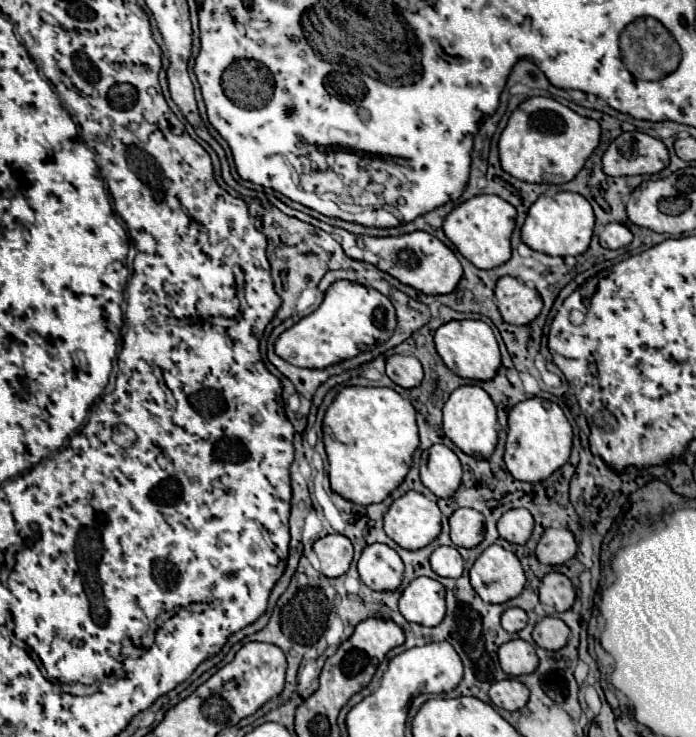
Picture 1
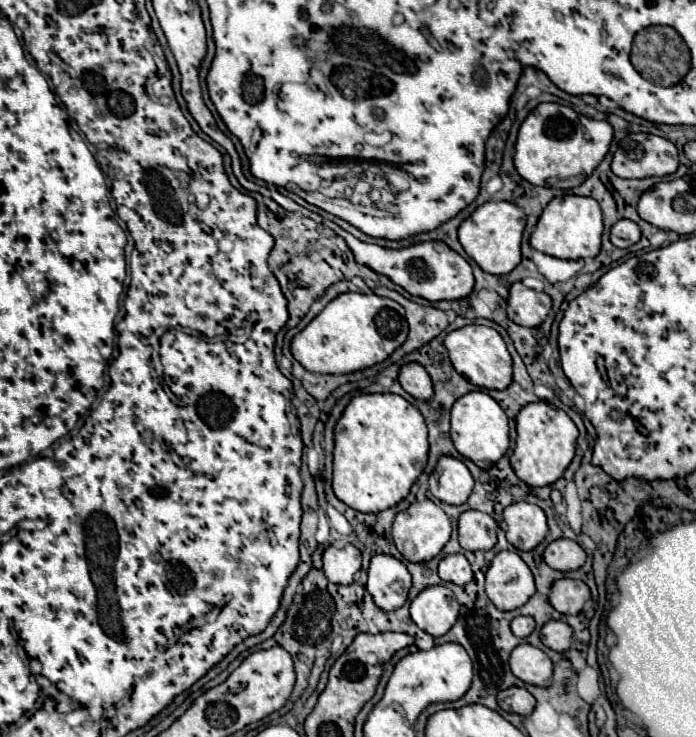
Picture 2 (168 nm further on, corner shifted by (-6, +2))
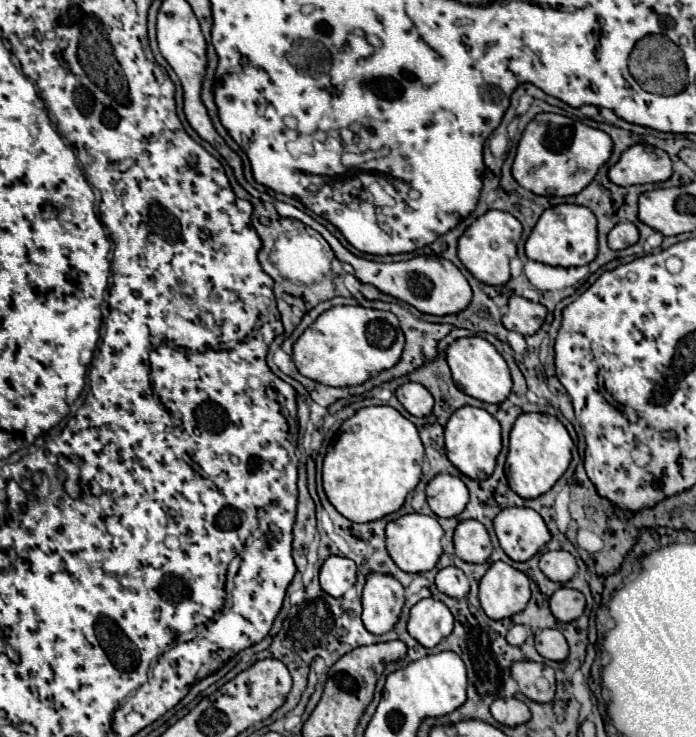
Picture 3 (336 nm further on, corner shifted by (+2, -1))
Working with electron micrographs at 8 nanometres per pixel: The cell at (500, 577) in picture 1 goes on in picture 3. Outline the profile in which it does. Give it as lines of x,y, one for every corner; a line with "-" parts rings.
492,562
480,580
478,598
492,620
510,618
522,612
530,600
528,578
506,562

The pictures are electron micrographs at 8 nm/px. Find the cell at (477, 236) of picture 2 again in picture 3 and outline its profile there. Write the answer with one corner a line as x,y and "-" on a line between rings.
488,210
478,216
458,240
458,258
468,268
468,272
490,286
506,284
510,278
510,260
516,258
516,242
522,234
522,224
508,212

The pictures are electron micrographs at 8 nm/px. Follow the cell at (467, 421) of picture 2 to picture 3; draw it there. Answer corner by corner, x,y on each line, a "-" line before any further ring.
464,406
458,408
446,428
444,428
444,440
446,440
446,452
450,462
468,478
474,480
484,480
492,474
494,466
496,466
496,458
502,450
502,442
500,442
500,424
494,416
490,416
484,408
478,406

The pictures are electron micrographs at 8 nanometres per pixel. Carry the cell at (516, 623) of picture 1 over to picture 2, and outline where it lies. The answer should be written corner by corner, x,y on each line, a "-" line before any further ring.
518,615
514,621
512,621
512,633
516,635
516,637
528,637
532,631
534,631
534,627
536,627
536,623
534,623
534,619
532,617
524,617
524,615

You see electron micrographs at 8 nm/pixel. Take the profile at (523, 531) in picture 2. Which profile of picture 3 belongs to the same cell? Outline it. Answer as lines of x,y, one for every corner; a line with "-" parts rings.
504,508
494,518
494,530
502,550
514,562
530,560
550,540
542,516
532,508

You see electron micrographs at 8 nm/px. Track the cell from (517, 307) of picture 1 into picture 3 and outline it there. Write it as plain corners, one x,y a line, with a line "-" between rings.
510,296
508,312
502,316
502,324
506,330
530,336
542,326
544,318
546,318
546,306
526,300
522,296

